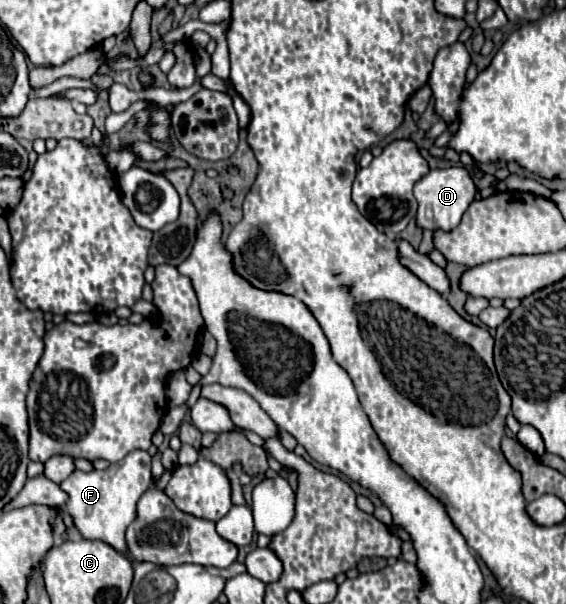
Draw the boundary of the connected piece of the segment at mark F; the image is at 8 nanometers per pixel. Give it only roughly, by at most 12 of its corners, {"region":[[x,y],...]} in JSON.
{"region":[[150,453],[60,483],[82,537],[124,553]]}

